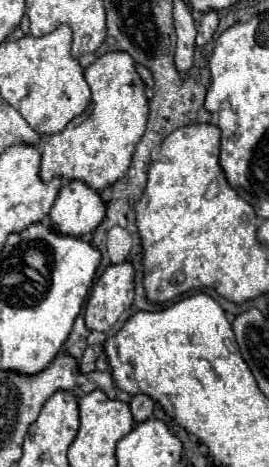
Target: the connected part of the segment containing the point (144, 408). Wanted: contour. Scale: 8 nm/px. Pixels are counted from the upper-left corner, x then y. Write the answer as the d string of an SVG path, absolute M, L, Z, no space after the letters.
M136 394L130 398L130 412L132 412L136 424L148 420L152 416L152 410L154 410L154 400L150 400L148 396Z

